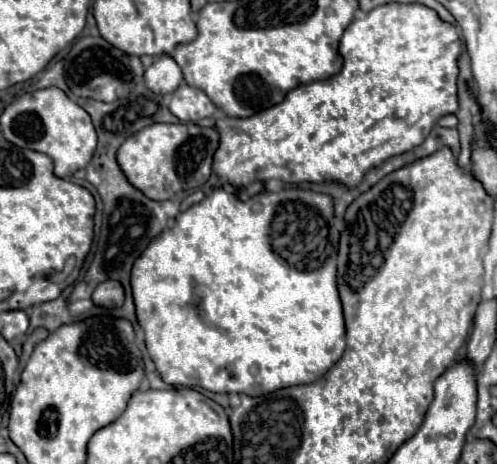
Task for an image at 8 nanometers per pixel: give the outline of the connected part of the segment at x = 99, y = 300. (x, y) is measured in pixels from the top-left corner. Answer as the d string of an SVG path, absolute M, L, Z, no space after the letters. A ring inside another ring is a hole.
M102 282L92 294L92 302L102 308L120 308L124 302L124 290L120 282Z

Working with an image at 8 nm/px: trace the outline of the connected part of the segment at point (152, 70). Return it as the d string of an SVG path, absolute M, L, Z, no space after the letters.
M170 56L154 60L154 64L146 68L144 74L144 84L154 90L154 94L172 94L182 84L182 80L182 70Z

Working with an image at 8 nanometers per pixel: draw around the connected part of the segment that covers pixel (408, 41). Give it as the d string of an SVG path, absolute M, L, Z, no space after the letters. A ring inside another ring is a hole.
M386 4L370 10L364 18L354 18L344 30L338 52L344 64L336 76L296 86L280 104L250 118L218 118L220 144L214 152L212 172L238 188L272 178L294 184L342 182L346 188L354 188L368 170L380 166L390 156L404 154L422 144L438 118L454 114L458 108L456 60L462 52L460 30L442 22L434 10L422 4Z

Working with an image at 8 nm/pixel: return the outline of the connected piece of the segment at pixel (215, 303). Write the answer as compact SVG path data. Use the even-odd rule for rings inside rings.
M218 188L202 202L178 214L176 224L170 230L154 236L148 248L136 258L130 276L136 320L144 330L144 342L160 378L172 386L186 386L186 388L200 386L210 392L220 392L220 394L236 392L248 396L268 394L270 390L278 390L282 386L294 386L294 384L318 380L344 354L346 330L344 330L338 288L336 288L336 254L338 254L338 230L334 228L332 200L326 194L316 194L308 190L280 190L280 192L262 192L256 194L256 198L250 198L248 202L240 202L236 200L234 194L228 194ZM200 278L216 278L216 280L210 284L210 288L206 284L208 280L204 280L204 290L202 290L202 286L198 284Z

